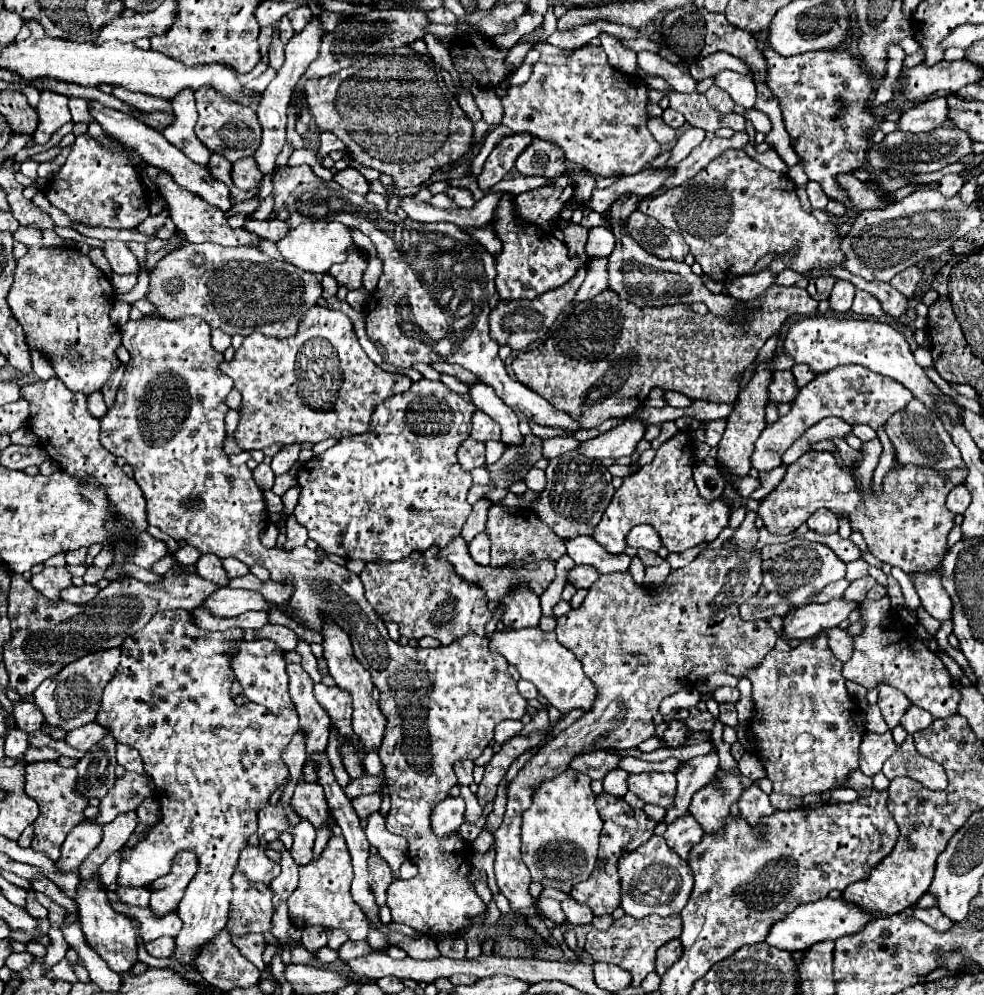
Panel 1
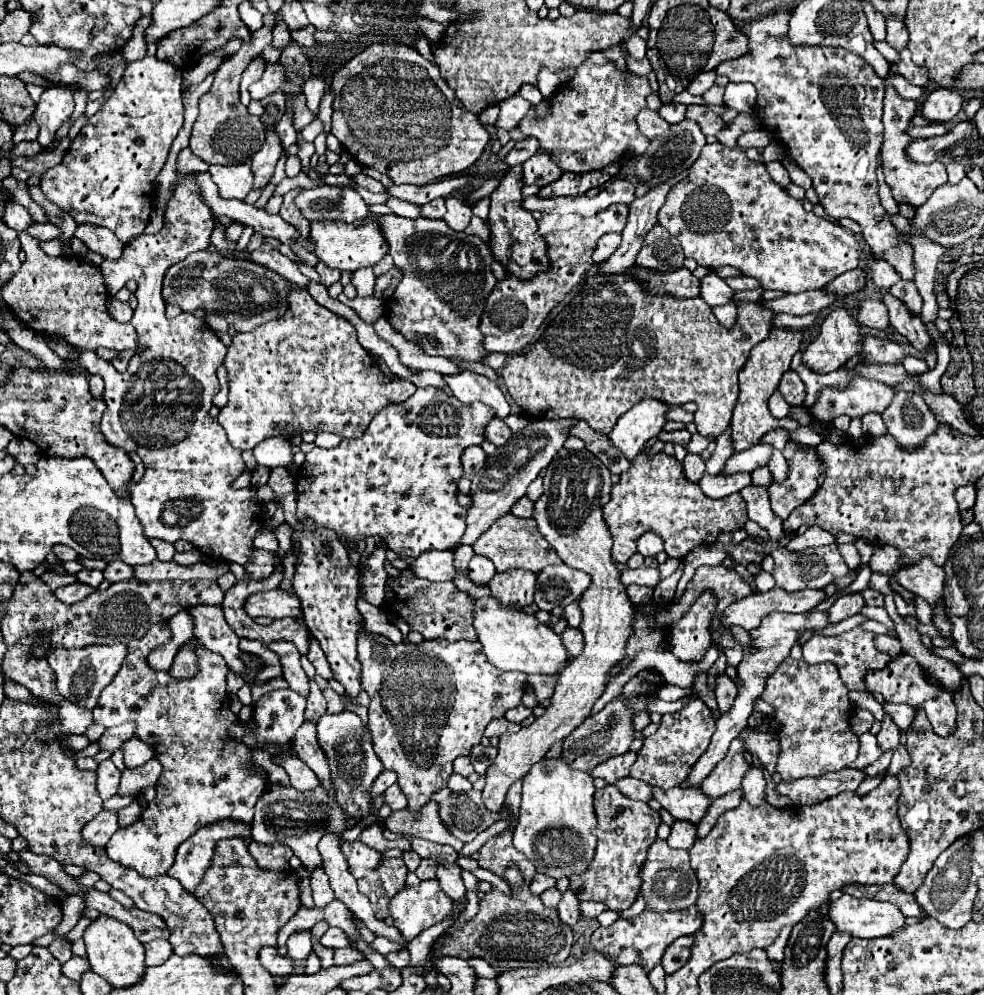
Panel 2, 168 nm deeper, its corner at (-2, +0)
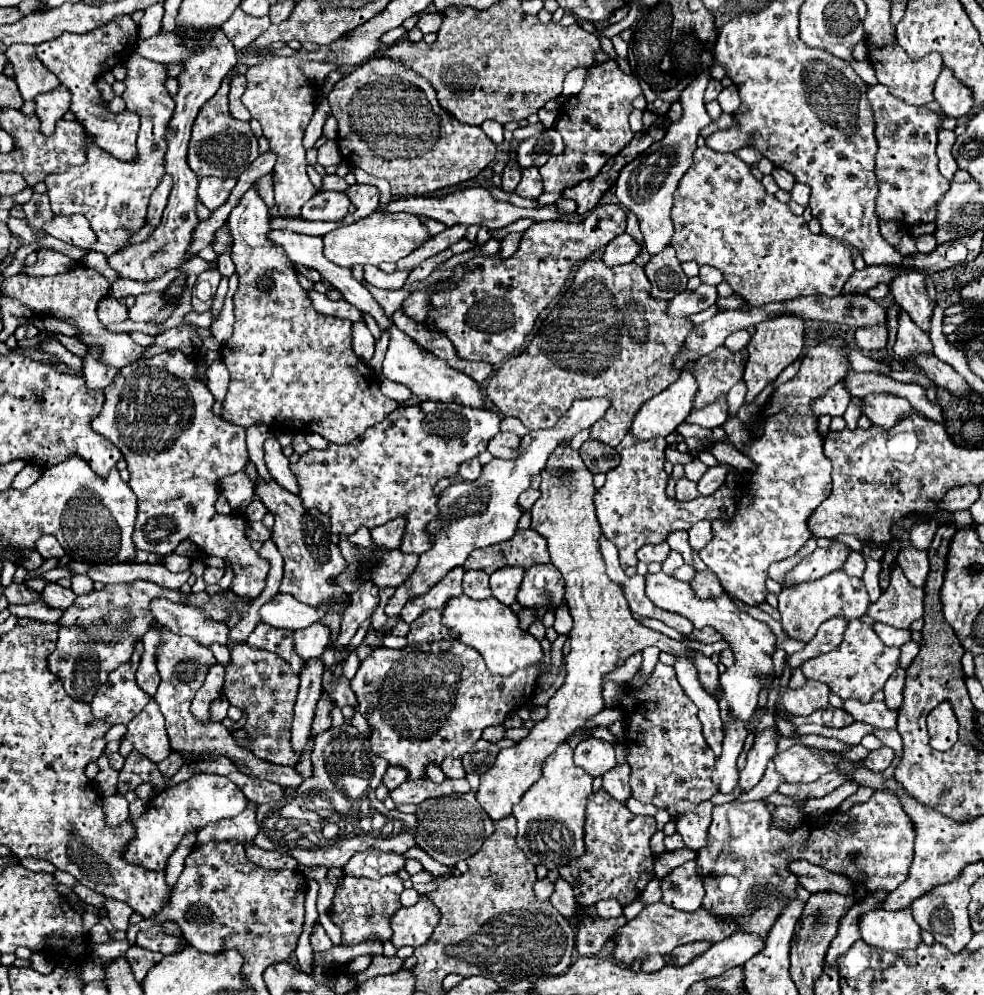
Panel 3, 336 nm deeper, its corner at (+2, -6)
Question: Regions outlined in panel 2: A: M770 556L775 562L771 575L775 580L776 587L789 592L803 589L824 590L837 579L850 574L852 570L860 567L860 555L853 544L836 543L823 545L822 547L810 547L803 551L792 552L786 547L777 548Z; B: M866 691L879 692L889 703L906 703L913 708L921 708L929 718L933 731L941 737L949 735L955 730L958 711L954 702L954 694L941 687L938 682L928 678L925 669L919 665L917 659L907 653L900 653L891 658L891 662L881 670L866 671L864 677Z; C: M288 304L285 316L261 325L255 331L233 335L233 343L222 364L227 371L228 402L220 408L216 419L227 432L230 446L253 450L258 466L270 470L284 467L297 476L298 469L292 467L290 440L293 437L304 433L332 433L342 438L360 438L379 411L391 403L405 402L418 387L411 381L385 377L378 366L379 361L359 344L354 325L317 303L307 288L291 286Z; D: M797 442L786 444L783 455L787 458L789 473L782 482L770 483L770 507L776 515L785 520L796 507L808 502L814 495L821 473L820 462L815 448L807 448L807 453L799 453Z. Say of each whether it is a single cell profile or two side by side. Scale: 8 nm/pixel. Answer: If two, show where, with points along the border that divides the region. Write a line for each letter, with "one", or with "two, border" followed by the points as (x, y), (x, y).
A: two, border (837, 544), (840, 556), (851, 570)
B: one
C: two, border (289, 440), (273, 436), (265, 438), (252, 449)
D: one

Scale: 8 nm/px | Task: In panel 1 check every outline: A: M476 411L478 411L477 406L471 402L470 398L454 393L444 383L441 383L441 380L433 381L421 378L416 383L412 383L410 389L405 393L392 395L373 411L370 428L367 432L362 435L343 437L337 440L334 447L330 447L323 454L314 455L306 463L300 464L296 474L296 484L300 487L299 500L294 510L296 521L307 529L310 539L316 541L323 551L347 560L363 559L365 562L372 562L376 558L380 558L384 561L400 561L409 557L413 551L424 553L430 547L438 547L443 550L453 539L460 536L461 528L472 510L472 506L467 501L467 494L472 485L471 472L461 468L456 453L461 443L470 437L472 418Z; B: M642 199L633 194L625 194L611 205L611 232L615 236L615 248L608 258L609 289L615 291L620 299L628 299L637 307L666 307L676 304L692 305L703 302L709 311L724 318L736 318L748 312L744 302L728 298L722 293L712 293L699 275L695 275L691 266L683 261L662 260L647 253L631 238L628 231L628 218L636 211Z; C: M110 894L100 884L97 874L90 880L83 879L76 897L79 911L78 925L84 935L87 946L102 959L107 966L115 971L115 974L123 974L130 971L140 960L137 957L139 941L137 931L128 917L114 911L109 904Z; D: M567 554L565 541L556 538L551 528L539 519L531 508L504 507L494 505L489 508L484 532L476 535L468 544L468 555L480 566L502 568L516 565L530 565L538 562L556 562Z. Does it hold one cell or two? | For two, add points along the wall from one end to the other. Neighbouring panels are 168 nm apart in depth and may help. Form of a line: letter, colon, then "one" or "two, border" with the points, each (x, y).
A: one
B: one
C: one
D: two, border (483, 533), (486, 535), (489, 543), (490, 565)

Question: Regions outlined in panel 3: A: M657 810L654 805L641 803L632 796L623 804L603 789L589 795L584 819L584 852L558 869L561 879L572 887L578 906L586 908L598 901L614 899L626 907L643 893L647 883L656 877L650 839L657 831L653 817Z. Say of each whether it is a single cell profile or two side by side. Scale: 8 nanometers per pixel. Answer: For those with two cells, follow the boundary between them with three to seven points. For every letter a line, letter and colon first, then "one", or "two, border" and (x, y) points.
A: two, border (625, 804), (631, 812), (637, 815), (652, 816)

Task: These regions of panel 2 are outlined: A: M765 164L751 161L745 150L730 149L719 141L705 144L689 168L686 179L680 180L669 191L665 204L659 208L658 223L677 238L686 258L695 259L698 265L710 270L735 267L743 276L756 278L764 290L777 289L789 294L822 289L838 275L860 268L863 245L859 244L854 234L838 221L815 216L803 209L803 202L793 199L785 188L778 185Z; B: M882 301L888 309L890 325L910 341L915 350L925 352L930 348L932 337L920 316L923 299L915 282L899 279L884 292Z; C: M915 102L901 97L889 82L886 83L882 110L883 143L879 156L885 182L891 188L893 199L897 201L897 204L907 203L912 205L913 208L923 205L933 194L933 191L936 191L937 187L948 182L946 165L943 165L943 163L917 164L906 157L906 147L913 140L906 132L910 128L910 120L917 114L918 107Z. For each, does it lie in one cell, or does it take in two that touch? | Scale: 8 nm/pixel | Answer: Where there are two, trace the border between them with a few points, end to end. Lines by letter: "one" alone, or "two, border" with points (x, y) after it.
A: one
B: two, border (888, 292), (898, 298), (910, 312), (919, 314)
C: one

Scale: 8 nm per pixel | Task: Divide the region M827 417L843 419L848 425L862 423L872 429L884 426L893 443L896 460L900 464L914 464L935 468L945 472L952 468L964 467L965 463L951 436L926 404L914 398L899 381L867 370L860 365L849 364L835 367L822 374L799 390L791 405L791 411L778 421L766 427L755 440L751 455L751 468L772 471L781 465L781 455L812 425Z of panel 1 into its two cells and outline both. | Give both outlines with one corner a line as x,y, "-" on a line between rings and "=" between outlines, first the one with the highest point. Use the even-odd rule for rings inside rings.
849,364
835,367
822,374
817,374
815,379
799,390
797,398
791,405
791,411
781,416
778,421
766,427
755,440
754,450
751,455
751,468
760,471
772,471
781,465
781,455
807,431
812,425
819,423
827,417
843,419
848,425
862,423
872,429
885,426
885,422
901,411
913,399
899,381
891,377
867,370
860,365
=
911,399
905,408
896,411
885,422
884,428
891,443
893,443
896,460
900,464
932,467
938,472
965,466
959,449
952,443
951,436
947,434
943,423
919,399

